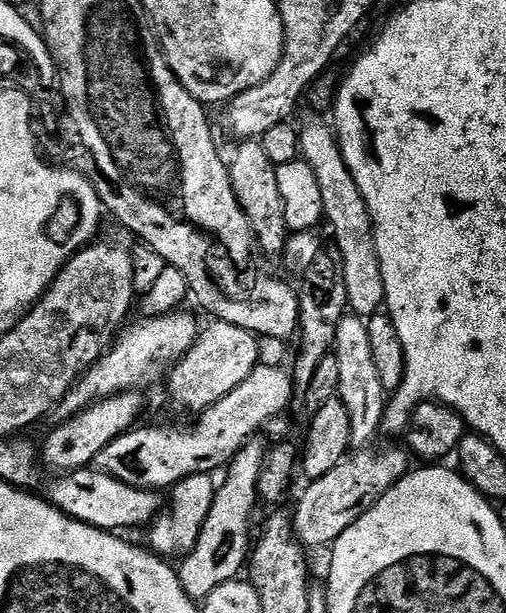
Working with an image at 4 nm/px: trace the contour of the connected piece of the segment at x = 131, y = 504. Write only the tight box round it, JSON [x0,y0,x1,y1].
[44,468,164,532]

